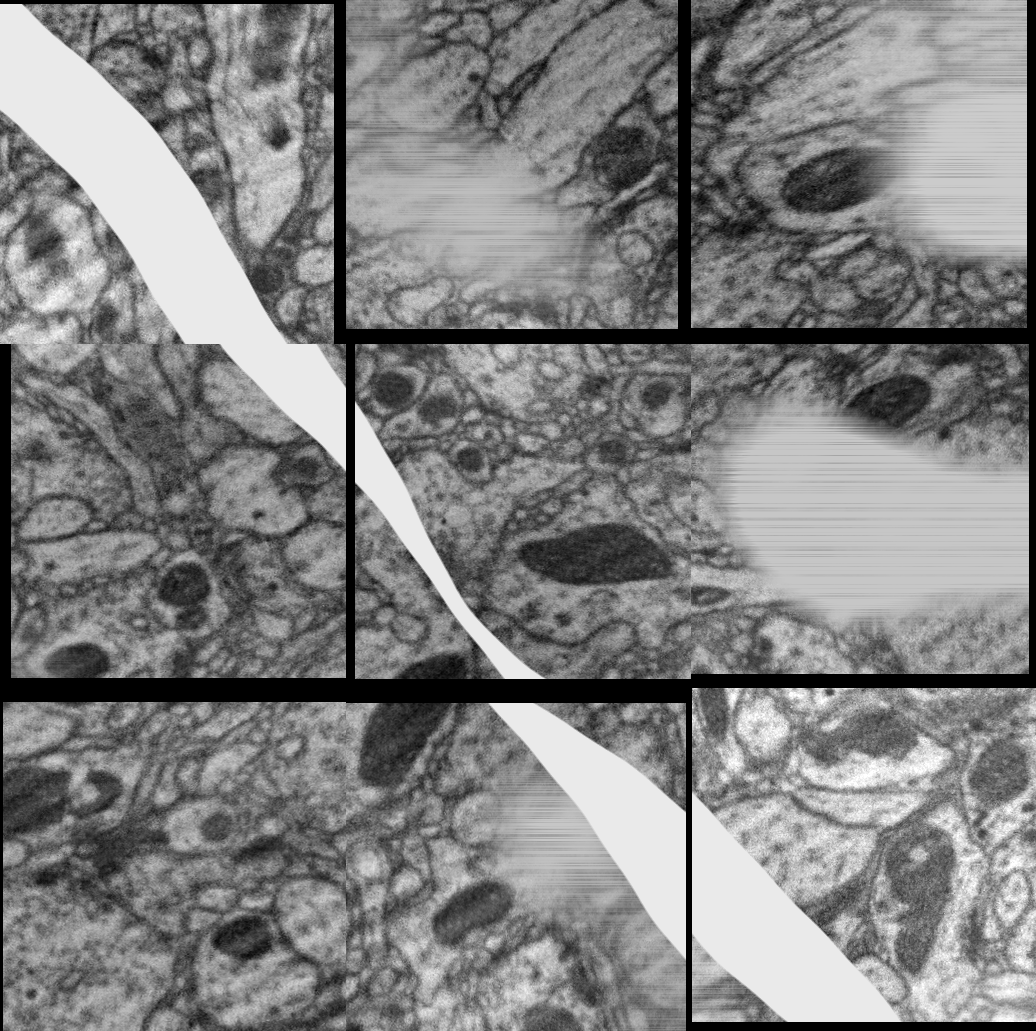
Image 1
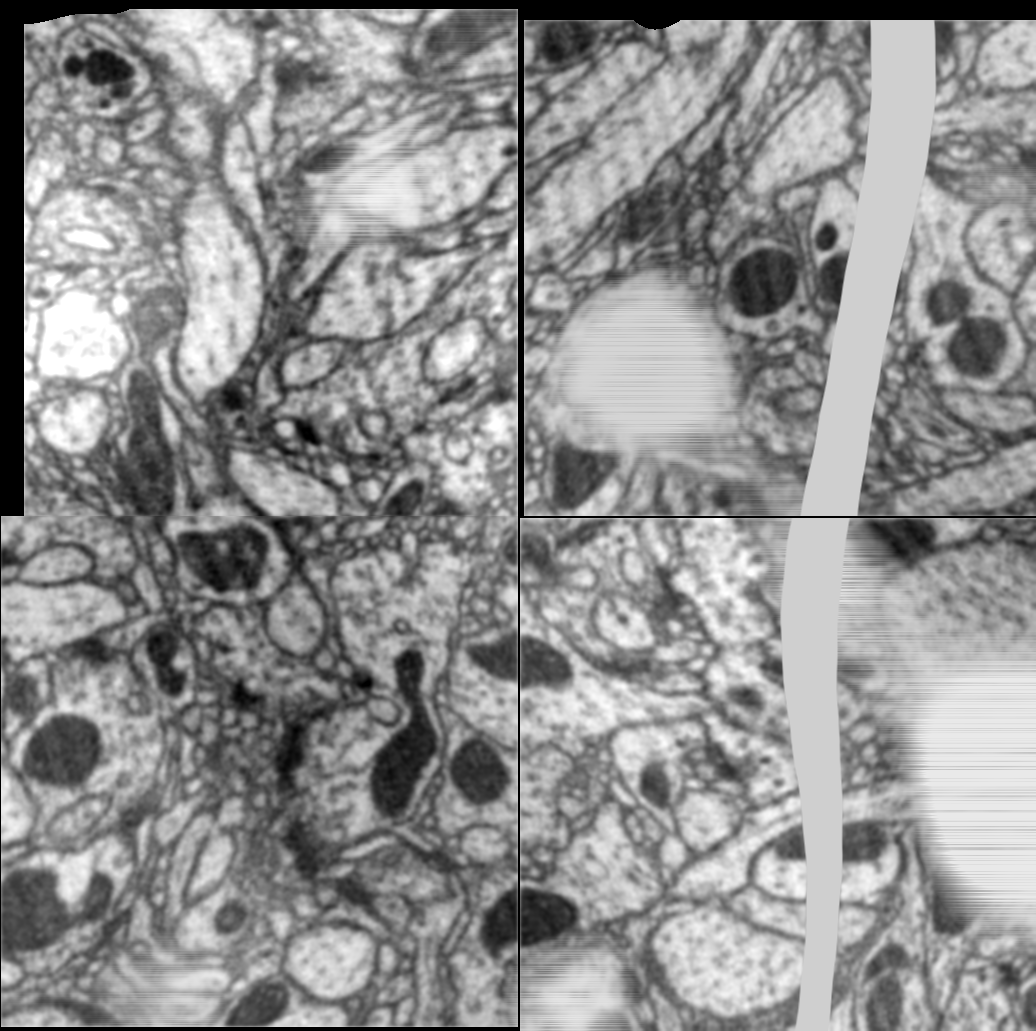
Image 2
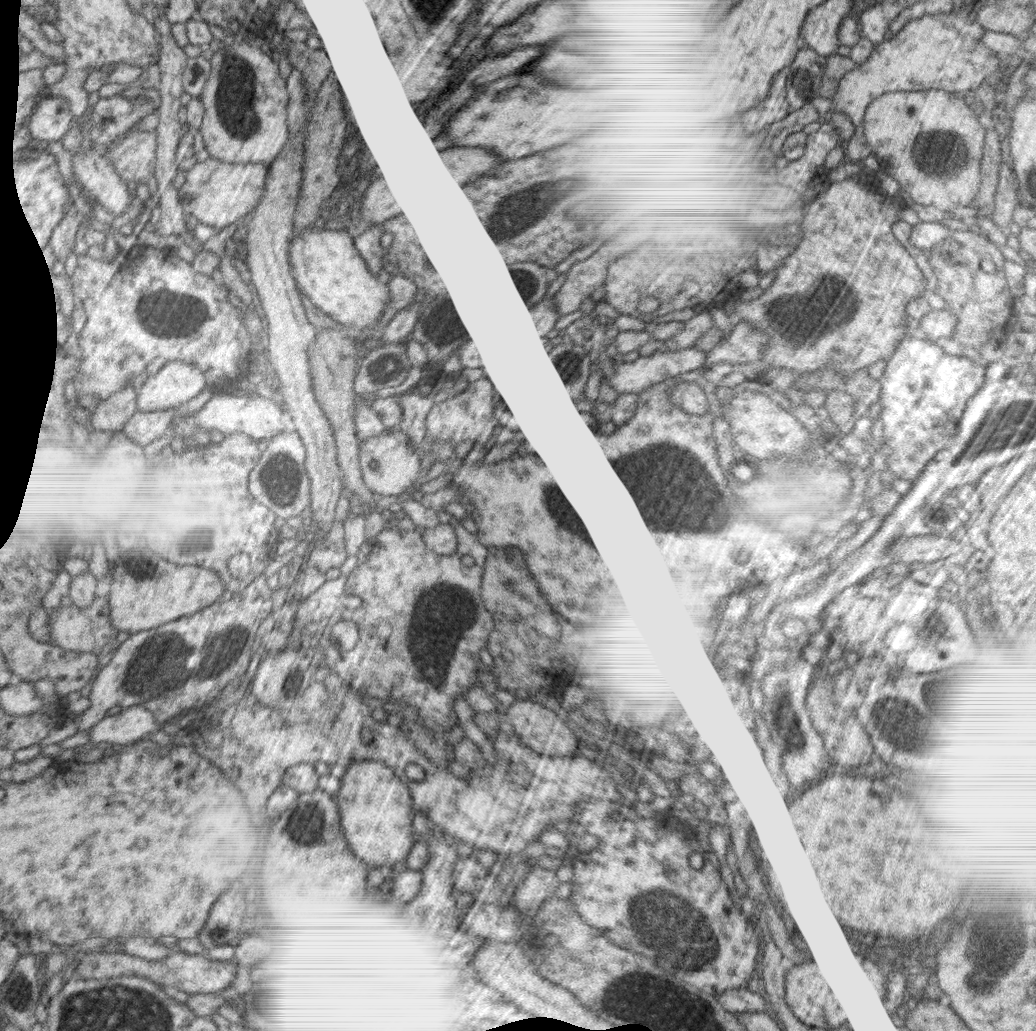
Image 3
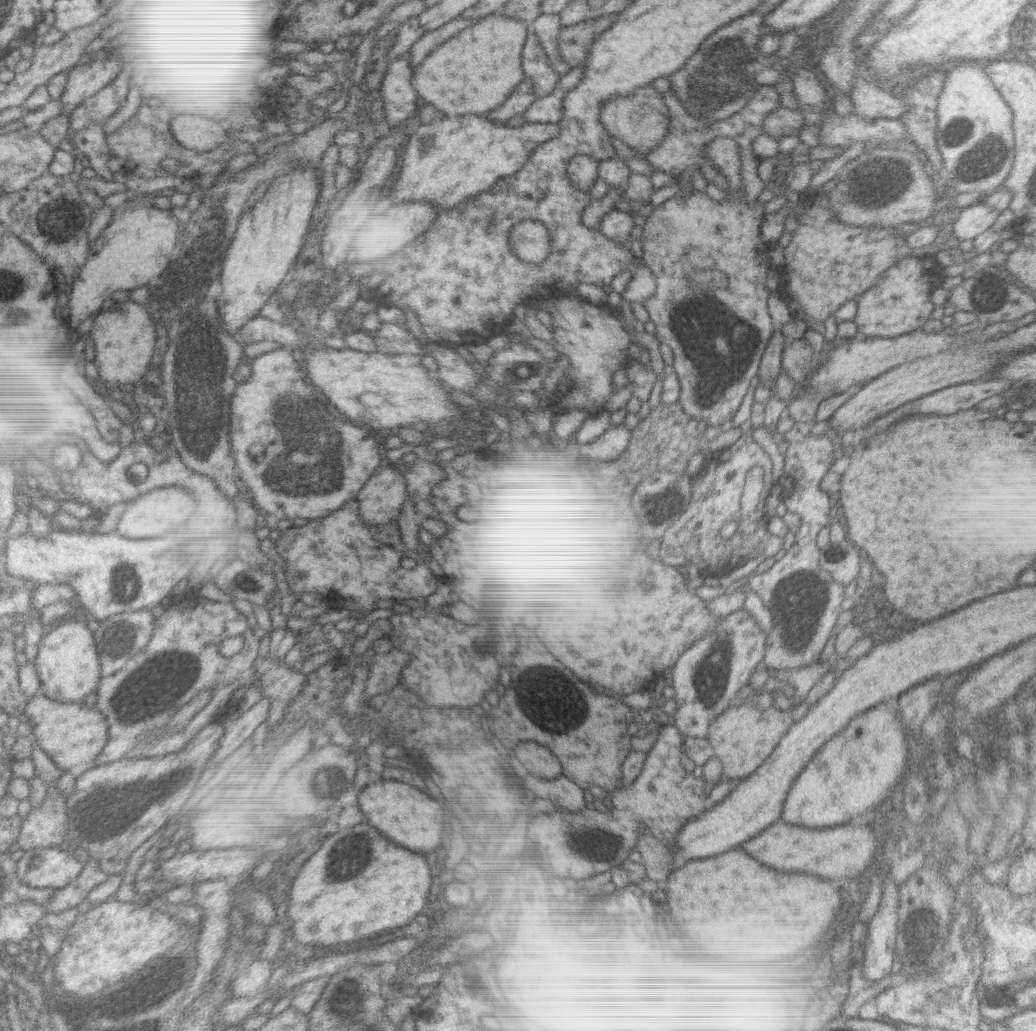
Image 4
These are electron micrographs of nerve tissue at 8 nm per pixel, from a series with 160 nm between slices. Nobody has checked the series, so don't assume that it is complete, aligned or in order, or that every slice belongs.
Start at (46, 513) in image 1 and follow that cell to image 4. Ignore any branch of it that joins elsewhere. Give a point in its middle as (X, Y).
(160, 512)

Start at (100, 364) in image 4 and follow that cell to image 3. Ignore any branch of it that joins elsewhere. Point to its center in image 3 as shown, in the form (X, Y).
(217, 194)

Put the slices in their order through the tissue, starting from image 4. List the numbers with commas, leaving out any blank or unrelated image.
4, 2, 1, 3

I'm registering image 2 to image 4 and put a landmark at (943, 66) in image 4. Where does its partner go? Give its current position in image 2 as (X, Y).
(814, 160)

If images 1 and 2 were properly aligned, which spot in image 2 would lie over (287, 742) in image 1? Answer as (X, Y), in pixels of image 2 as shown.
(282, 801)

